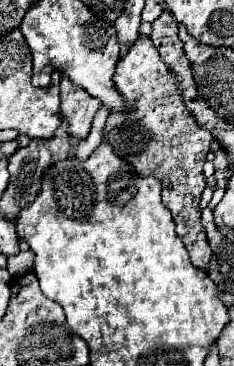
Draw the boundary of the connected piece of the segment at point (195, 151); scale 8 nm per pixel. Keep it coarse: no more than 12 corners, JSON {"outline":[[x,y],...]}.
{"outline":[[156,46],[116,64],[126,112],[104,140],[162,182],[192,264],[212,252],[198,204],[212,134],[198,126]]}

